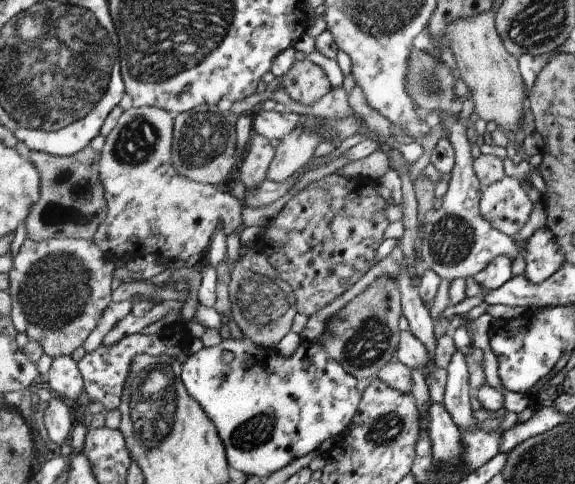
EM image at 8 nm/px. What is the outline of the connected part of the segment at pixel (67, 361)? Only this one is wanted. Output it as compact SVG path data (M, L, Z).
M70 356L53 360L46 381L52 394L68 401L72 408L77 399L83 395L83 391L85 392L84 378L78 363Z

